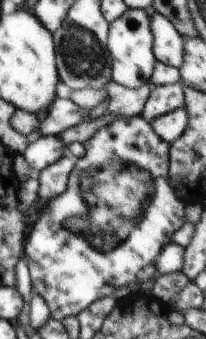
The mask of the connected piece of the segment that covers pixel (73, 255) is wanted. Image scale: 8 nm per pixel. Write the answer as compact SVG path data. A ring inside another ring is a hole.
M141 115L136 117L119 117L112 123L100 128L96 133L84 144L86 149L85 155L79 158L74 164L70 177L68 178L67 190L56 196L50 203L43 207L43 212L39 221L31 227L27 233L24 244L25 259L28 262L32 290L39 293L47 306L50 308L50 316L58 321L63 320L67 316L77 316L82 310L91 306L92 302L103 297L108 297L120 286L131 284L131 282L145 282L151 278L158 276L159 272L155 266L155 257L160 250L170 242L171 235L183 226L185 204L176 195L174 188L168 181L168 168L170 165L170 144L163 140L153 130L151 123L148 123Z

